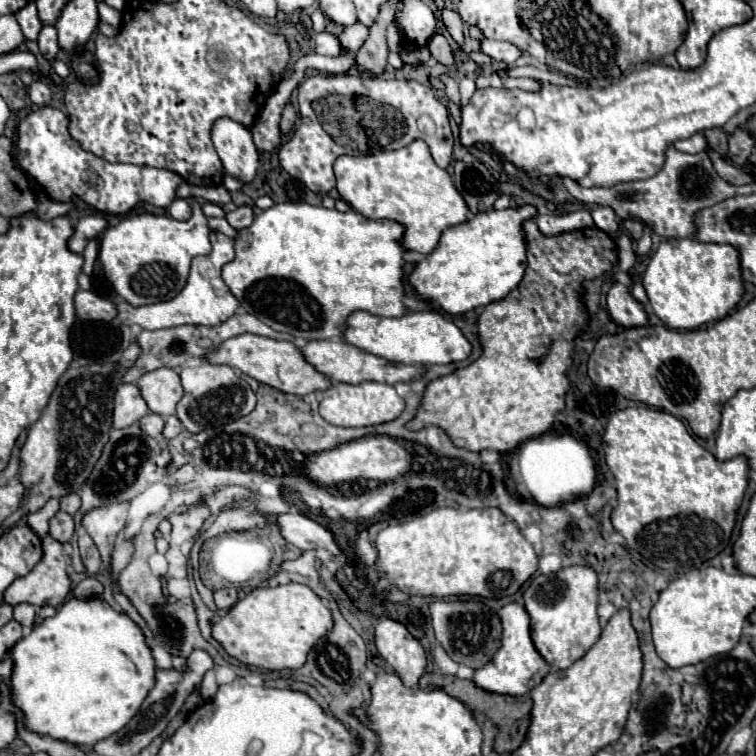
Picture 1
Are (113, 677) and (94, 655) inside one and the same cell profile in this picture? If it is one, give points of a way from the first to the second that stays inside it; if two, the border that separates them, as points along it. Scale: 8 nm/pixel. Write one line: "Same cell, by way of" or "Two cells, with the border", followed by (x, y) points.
Same cell, by way of (109, 663)

